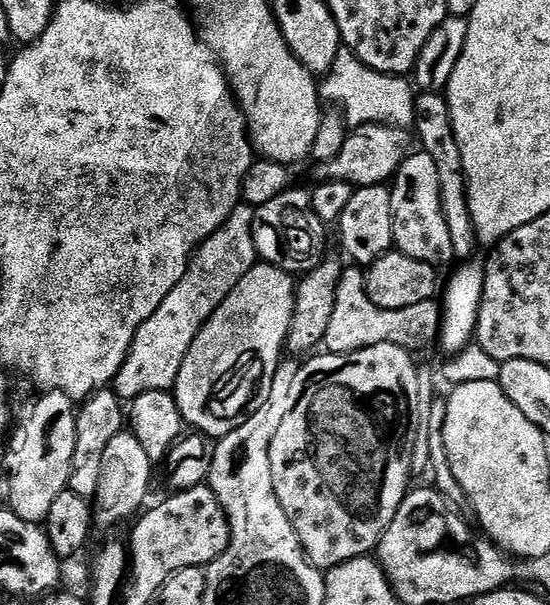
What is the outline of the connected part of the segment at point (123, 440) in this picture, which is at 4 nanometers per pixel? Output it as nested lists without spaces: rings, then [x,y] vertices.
[[[124,431],[113,435],[112,441],[105,447],[105,456],[101,459],[101,479],[97,482],[97,491],[93,498],[93,521],[98,528],[100,525],[103,529],[111,529],[122,521],[130,522],[148,504],[151,469],[153,462],[149,455],[145,455],[145,447],[137,443],[135,433]]]

